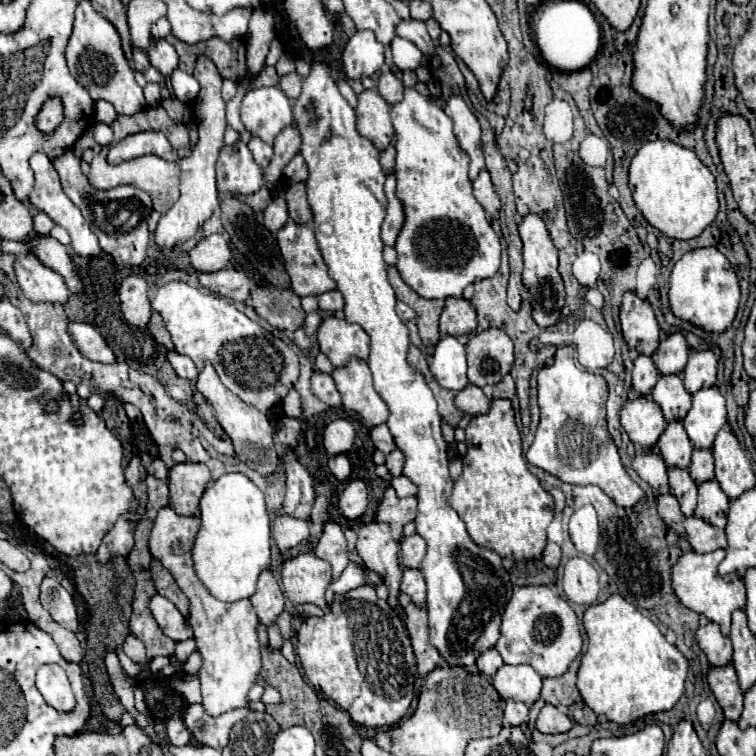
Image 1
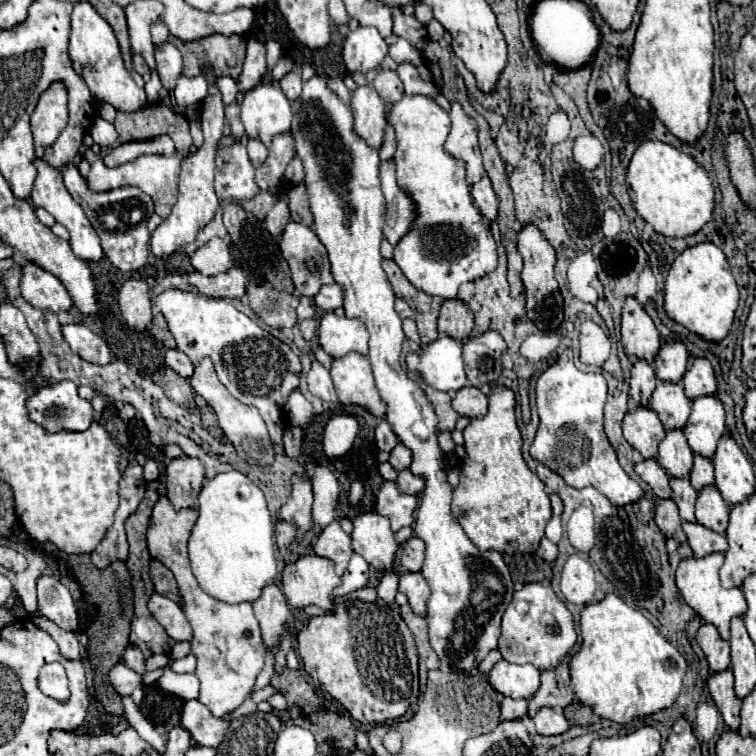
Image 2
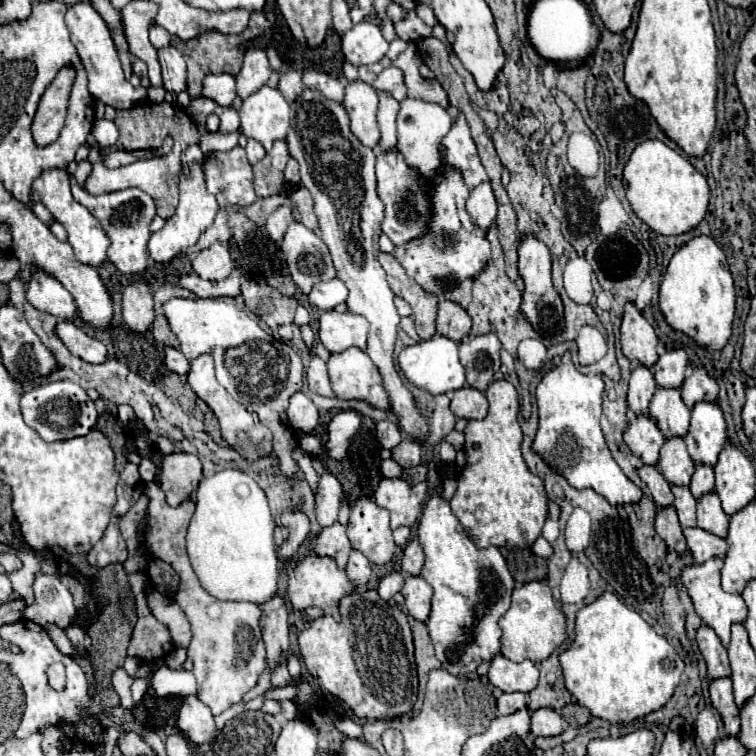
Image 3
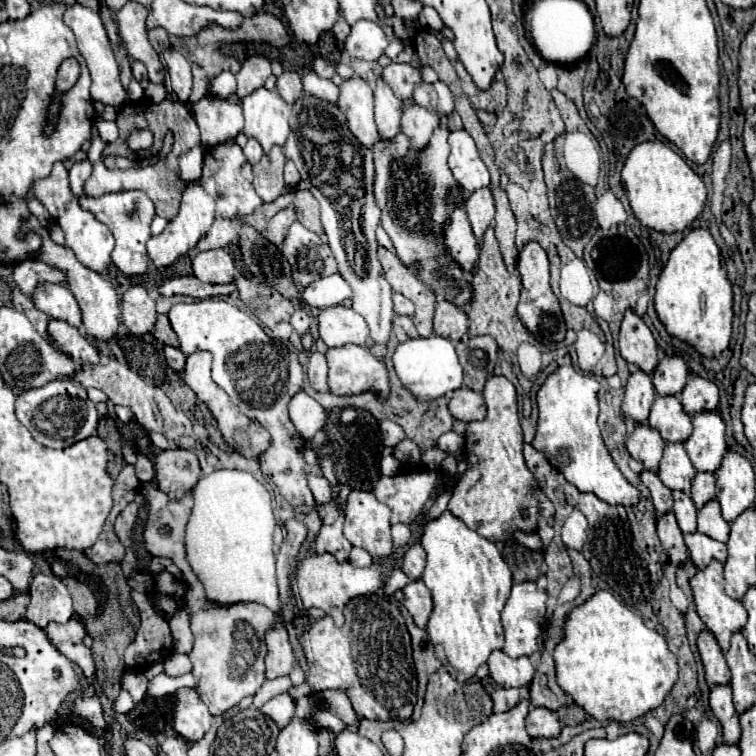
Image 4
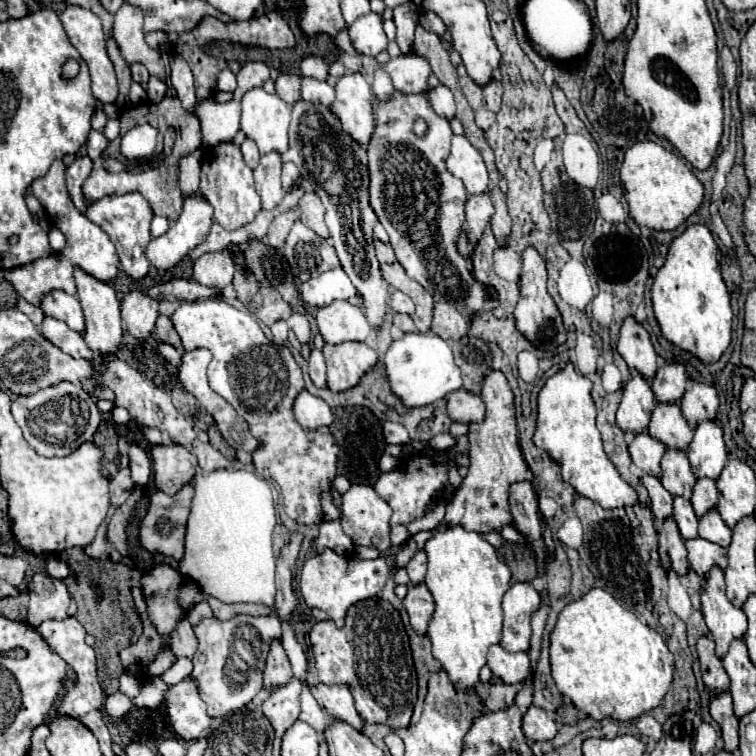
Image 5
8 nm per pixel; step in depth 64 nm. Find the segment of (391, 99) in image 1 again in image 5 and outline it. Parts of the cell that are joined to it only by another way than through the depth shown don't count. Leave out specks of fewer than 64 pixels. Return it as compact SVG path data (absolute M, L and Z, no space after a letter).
M400 54L398 58L390 58L384 68L388 70L392 84L398 92L404 94L420 94L428 88L428 78L432 74L432 68L428 60L420 54Z

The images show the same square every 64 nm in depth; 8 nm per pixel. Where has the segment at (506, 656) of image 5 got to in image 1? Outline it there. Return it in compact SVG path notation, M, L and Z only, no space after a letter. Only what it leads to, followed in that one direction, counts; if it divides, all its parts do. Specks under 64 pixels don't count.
M504 664L496 670L492 678L492 686L498 690L498 694L504 700L524 702L532 706L532 702L536 702L536 698L540 696L542 678L528 664L520 664L520 666Z

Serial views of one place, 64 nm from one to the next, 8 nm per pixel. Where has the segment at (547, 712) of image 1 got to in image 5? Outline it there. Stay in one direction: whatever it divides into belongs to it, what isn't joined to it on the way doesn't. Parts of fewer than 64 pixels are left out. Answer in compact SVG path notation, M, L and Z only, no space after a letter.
M530 706L522 718L522 732L530 742L552 740L558 732L556 722L538 706Z

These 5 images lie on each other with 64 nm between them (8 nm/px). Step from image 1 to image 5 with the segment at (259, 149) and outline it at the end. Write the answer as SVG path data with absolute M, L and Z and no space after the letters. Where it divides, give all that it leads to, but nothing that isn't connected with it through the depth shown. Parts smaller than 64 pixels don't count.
M244 140L244 142L240 144L240 150L242 150L242 156L244 156L244 162L246 162L250 168L256 168L256 166L258 166L258 160L260 160L258 146L256 146L252 140Z

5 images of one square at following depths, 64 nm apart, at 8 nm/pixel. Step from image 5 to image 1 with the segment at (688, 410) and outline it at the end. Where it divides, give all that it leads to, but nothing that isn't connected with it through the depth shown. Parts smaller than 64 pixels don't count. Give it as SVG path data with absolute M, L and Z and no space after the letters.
M712 350L690 352L688 364L682 372L684 386L690 394L716 384L716 356Z

